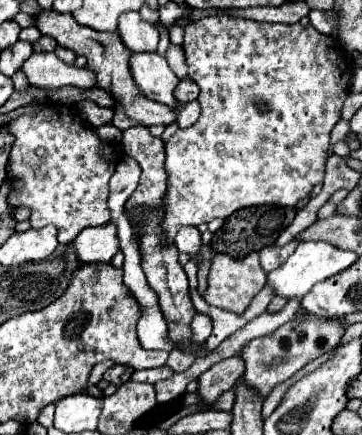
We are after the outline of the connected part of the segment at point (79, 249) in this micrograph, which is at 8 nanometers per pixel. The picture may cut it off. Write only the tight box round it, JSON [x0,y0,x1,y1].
[70,223,120,263]

